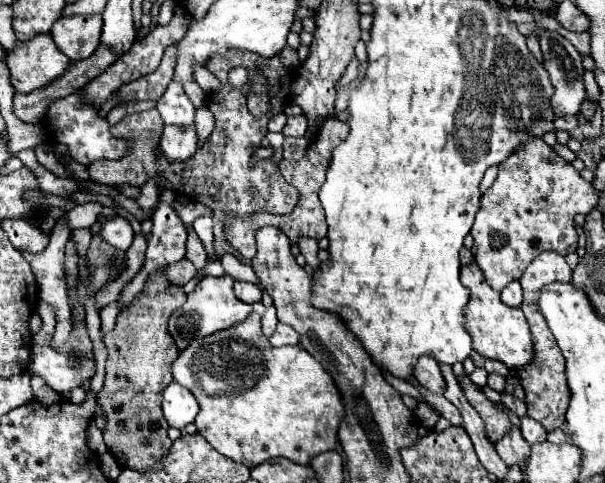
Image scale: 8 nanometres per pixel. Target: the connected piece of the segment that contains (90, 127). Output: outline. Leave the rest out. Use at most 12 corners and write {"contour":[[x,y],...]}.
{"contour":[[80,94],[50,104],[50,134],[84,166],[122,158],[126,142]]}

